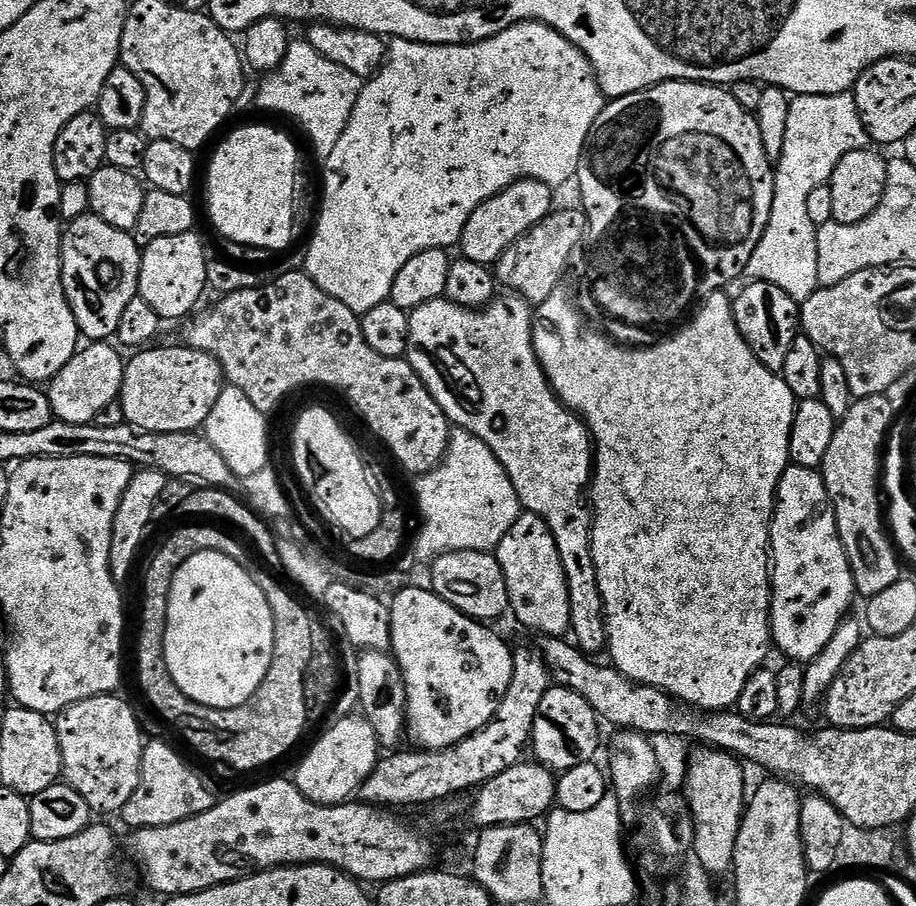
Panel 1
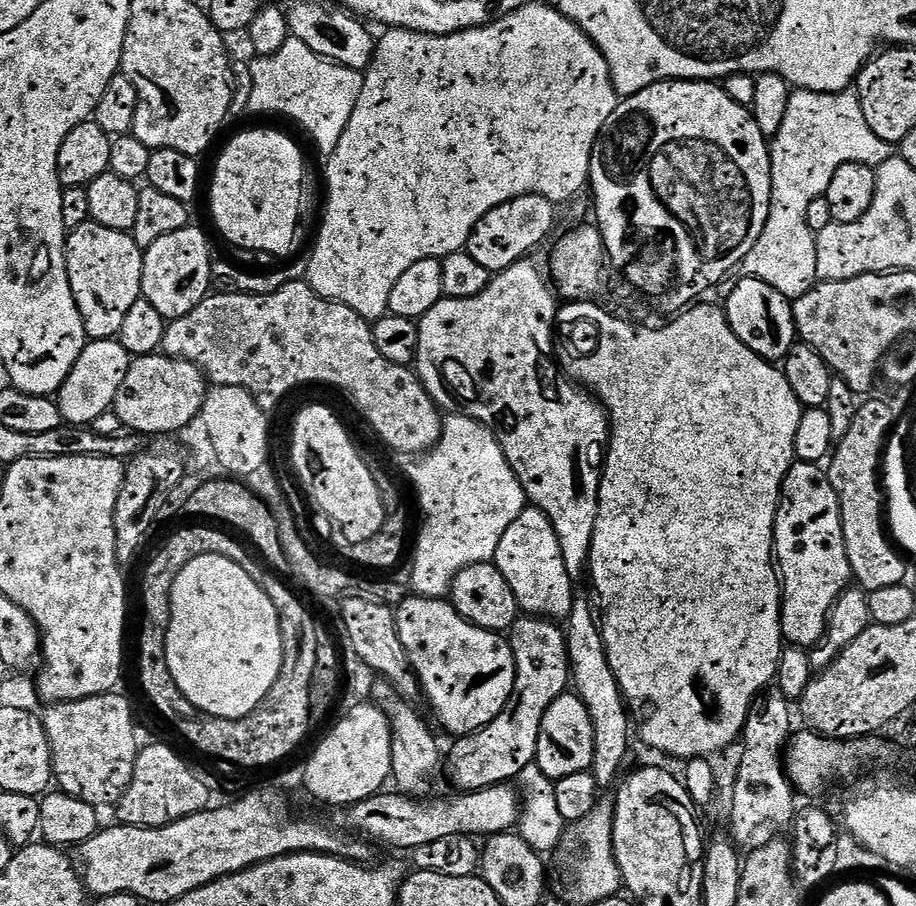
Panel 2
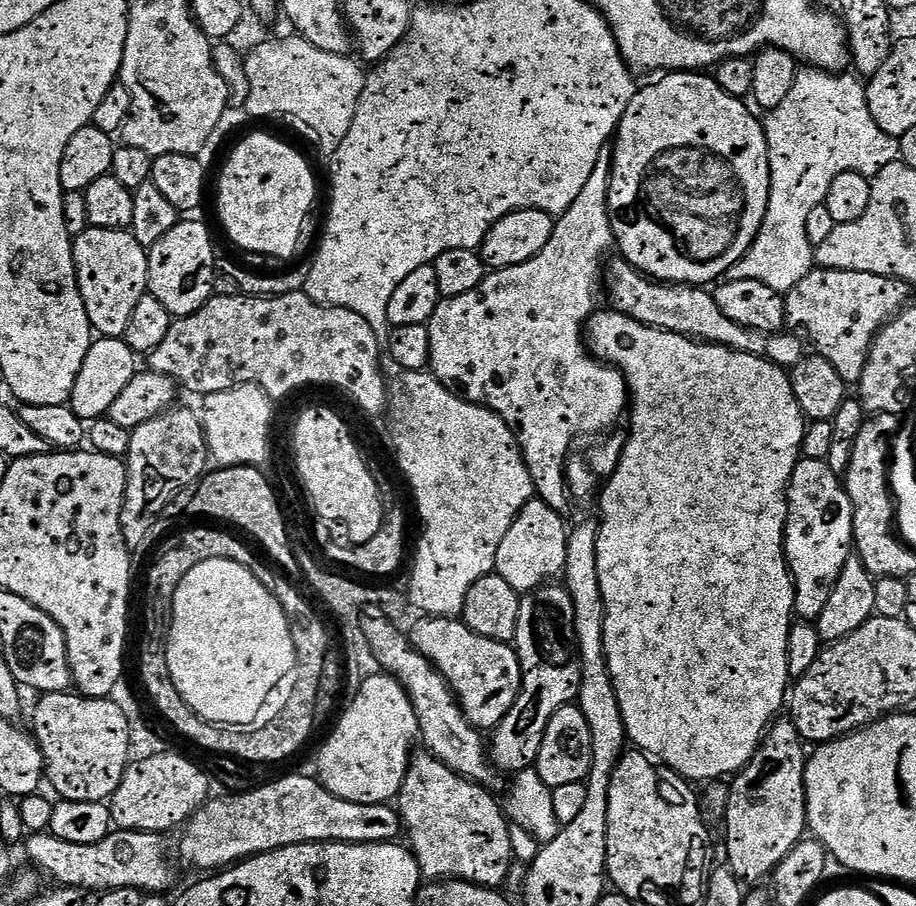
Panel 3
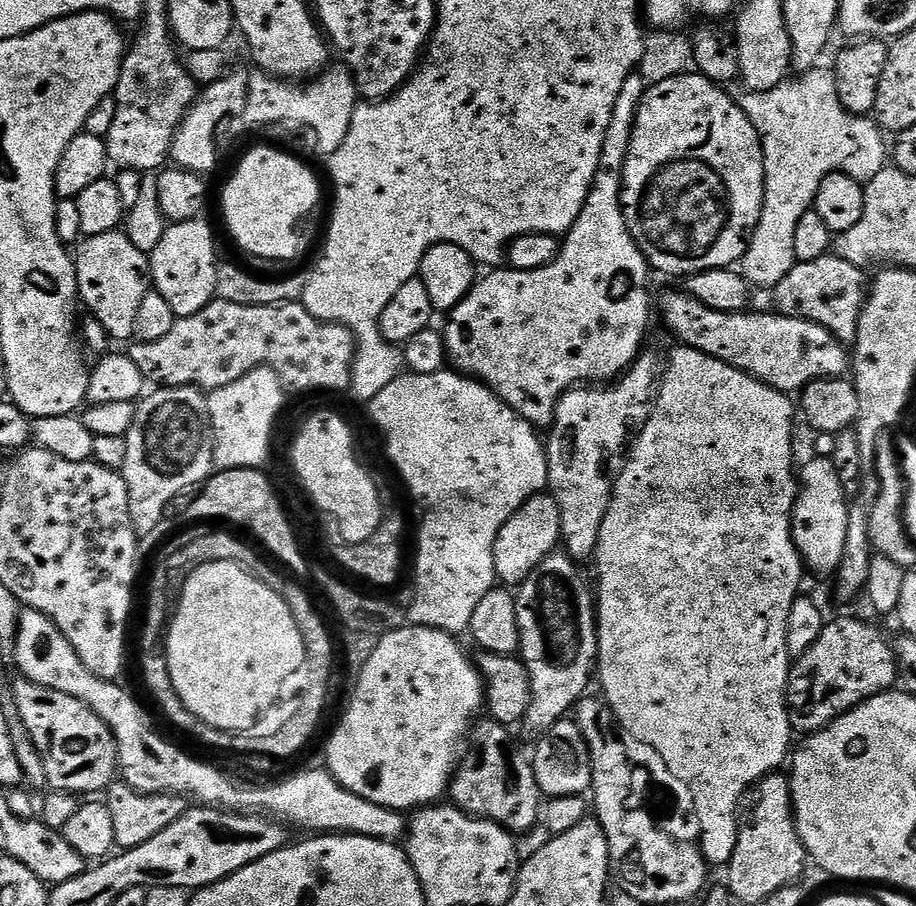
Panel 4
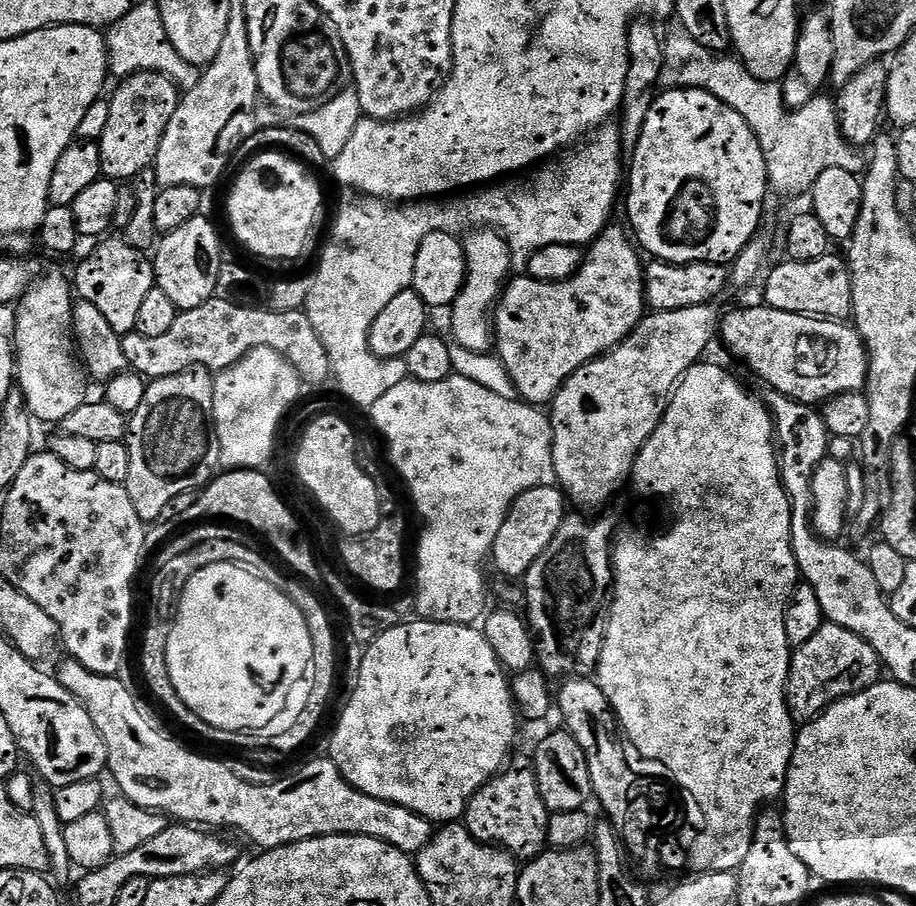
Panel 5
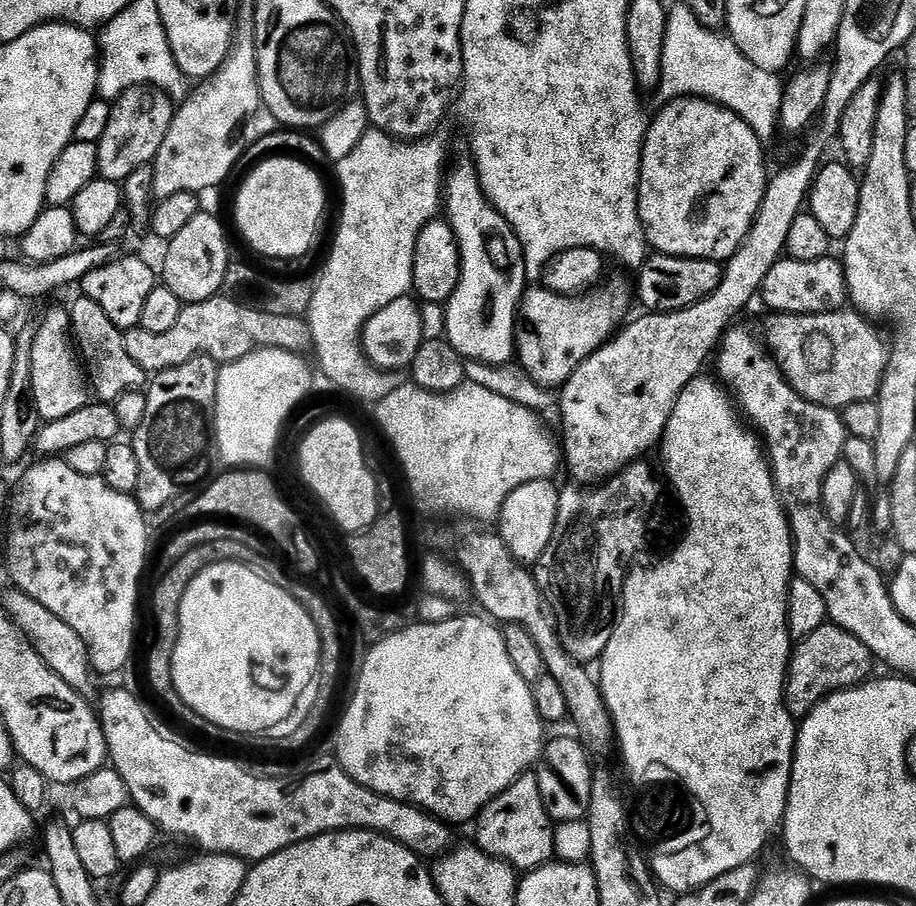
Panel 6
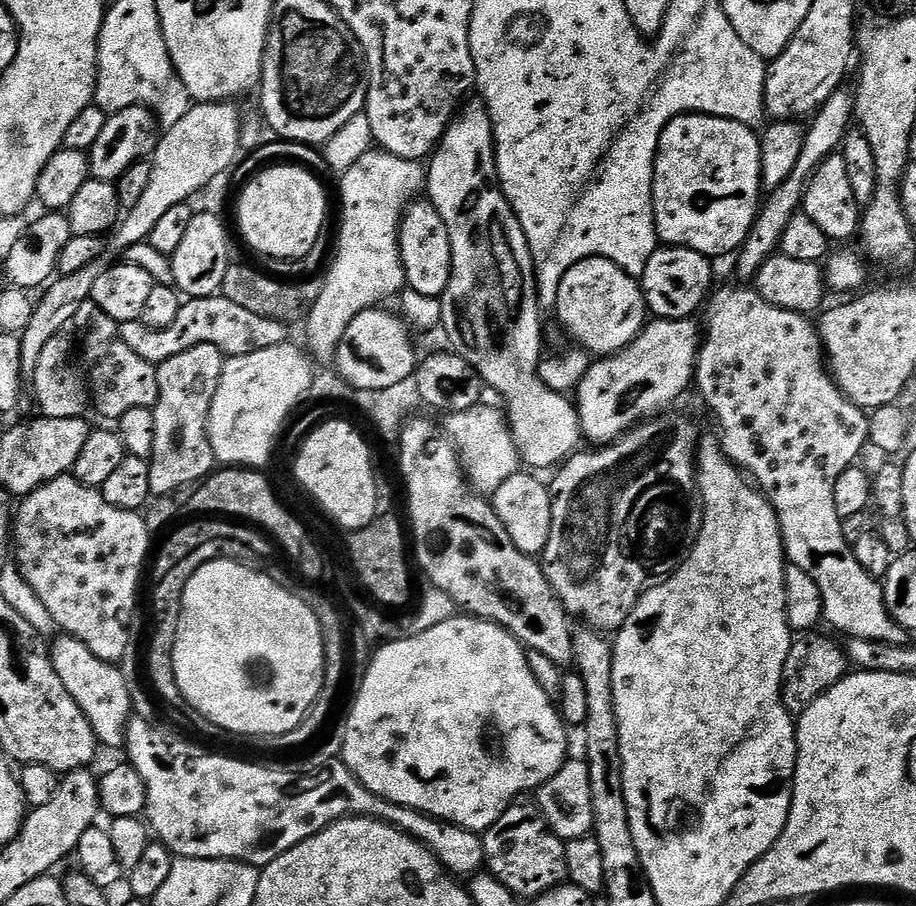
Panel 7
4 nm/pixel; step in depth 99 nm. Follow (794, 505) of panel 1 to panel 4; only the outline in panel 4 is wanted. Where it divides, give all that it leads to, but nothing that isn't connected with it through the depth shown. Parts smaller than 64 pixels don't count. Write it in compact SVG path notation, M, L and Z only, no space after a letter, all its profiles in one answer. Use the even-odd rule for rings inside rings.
M812 458L804 469L799 469L796 505L792 511L792 540L800 552L801 561L811 571L813 568L816 572L835 573L839 569L850 526L849 507L850 497L844 492L831 459Z

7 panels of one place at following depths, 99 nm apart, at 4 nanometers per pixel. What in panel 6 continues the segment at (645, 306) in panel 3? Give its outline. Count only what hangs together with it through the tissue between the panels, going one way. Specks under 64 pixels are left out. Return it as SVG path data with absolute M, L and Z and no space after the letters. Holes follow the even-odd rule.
M855 310L839 312L819 312L813 316L795 314L772 314L768 320L767 347L774 357L777 366L782 370L788 384L798 394L815 404L827 408L842 410L854 402L876 400L880 394L880 383L884 380L884 372L888 368L890 355L889 345L884 344L880 332L869 317Z

